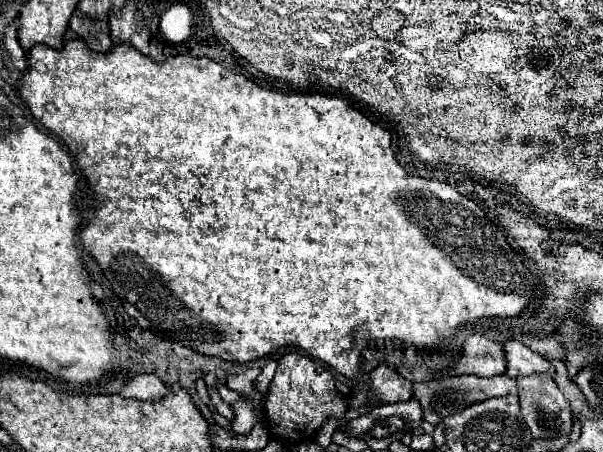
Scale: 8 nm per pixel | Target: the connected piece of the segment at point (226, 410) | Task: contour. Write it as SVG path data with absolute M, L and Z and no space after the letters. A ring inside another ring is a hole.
M209 387L209 397L211 397L211 403L215 405L215 409L223 415L223 417L227 417L227 419L233 419L233 407L231 405L227 405L221 397L219 397L219 393L217 393L217 389L211 389Z

